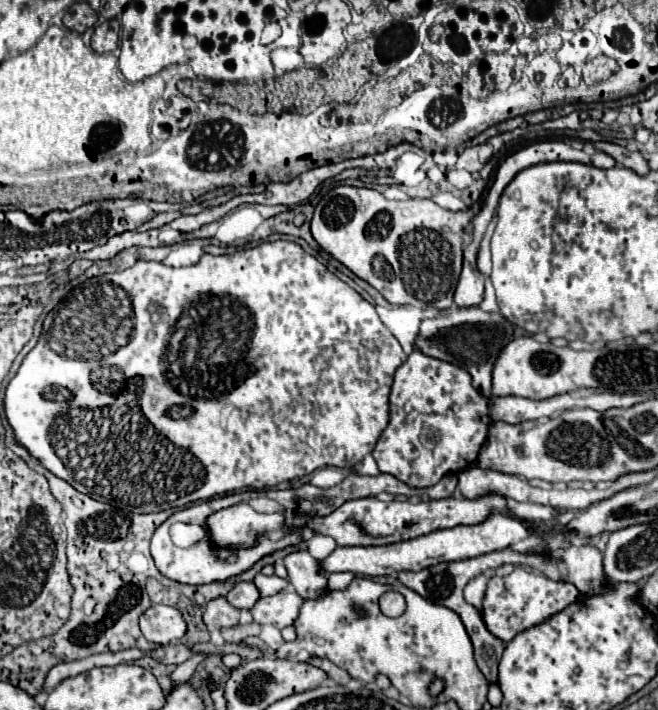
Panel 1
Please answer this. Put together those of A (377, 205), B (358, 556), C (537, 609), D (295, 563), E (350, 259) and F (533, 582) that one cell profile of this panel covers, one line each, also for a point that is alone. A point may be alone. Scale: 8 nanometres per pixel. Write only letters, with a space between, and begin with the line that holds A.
A E
B
C F
D

